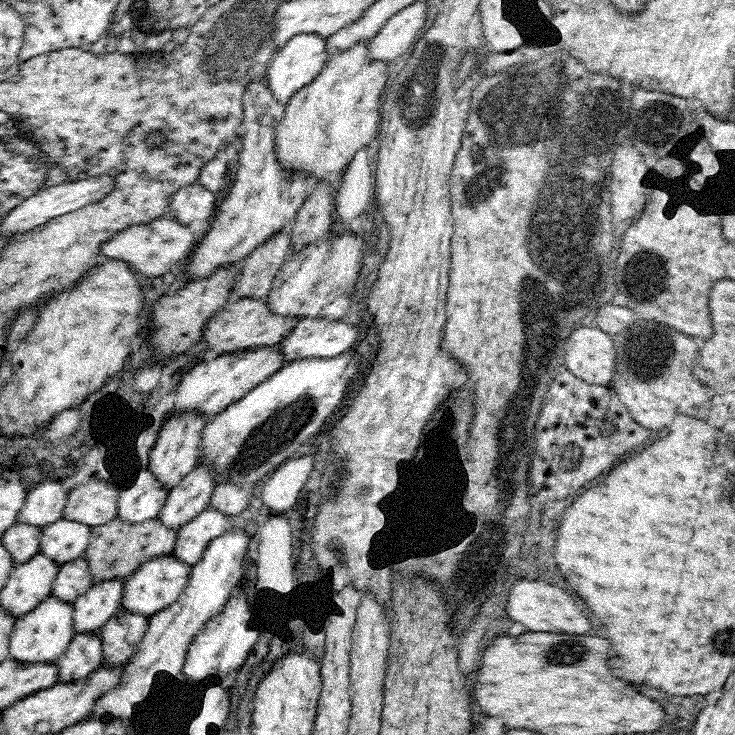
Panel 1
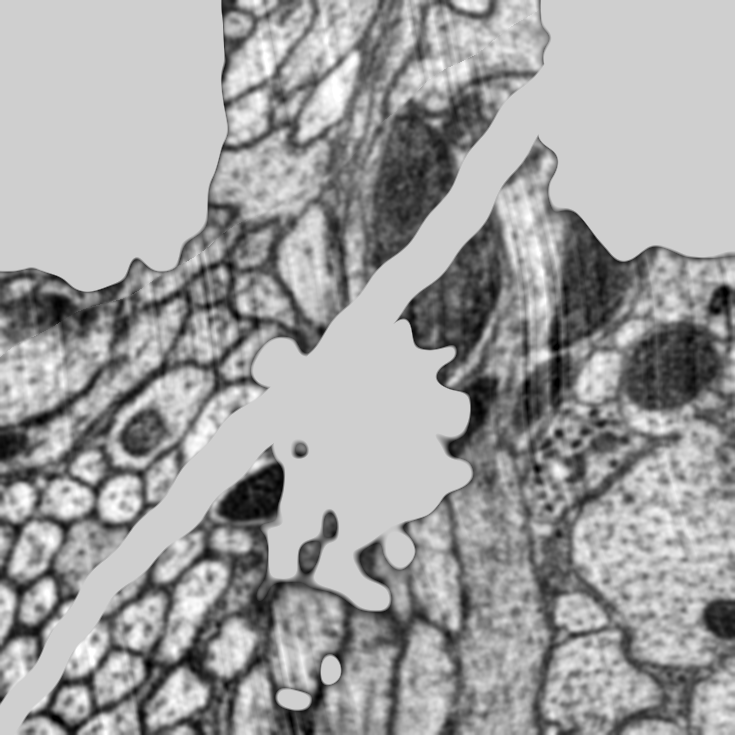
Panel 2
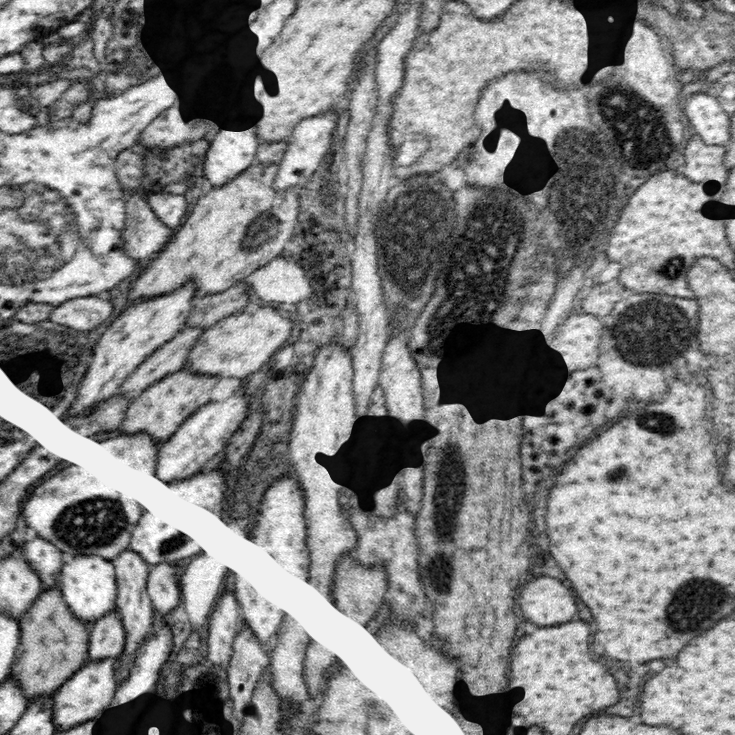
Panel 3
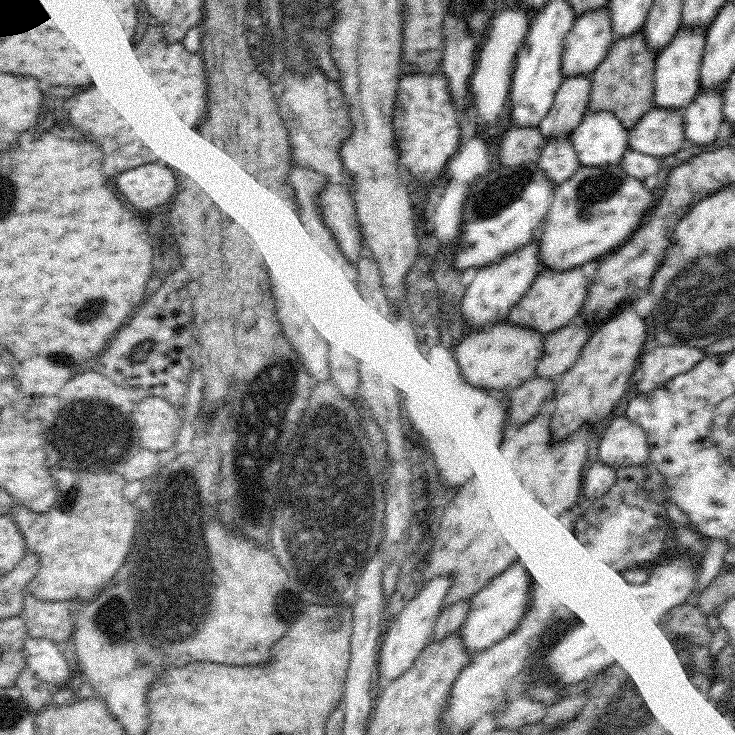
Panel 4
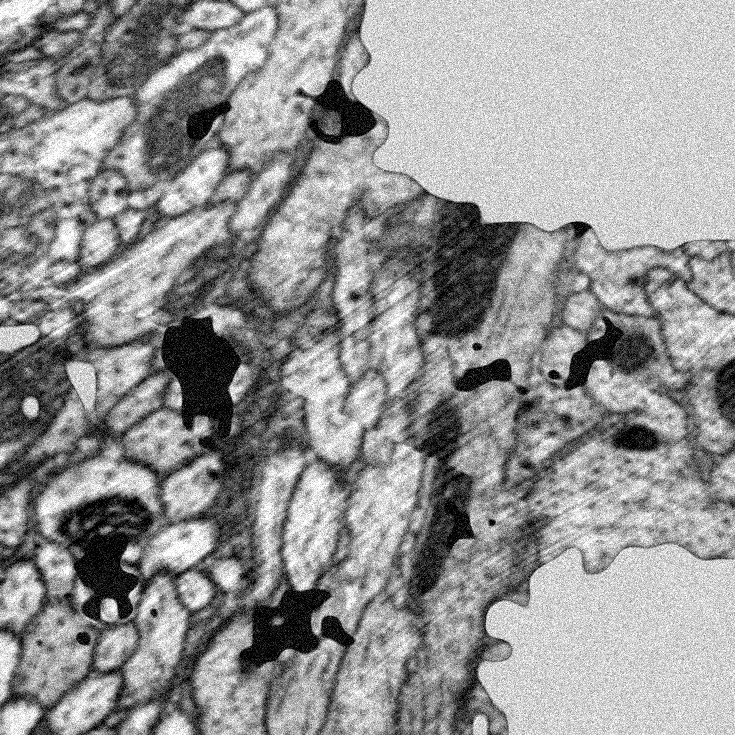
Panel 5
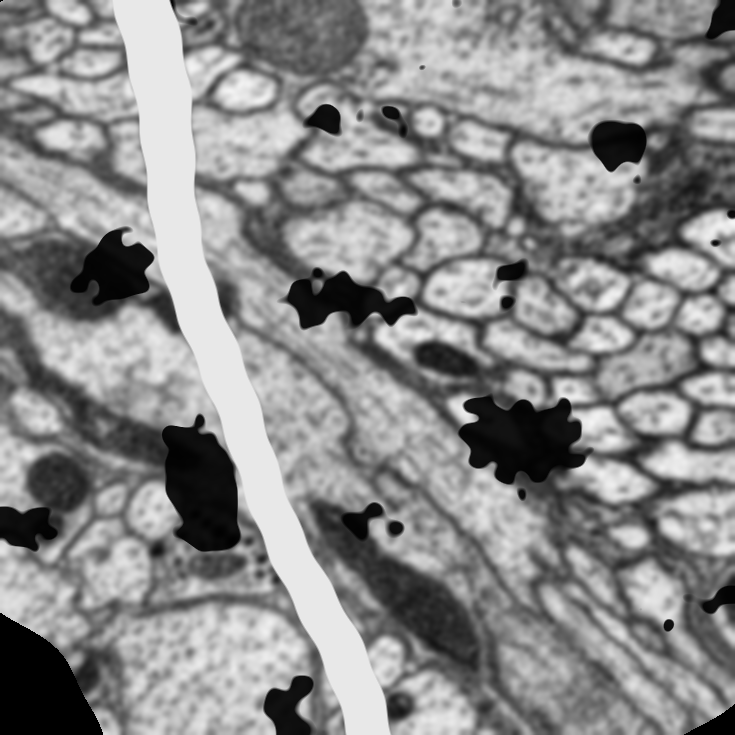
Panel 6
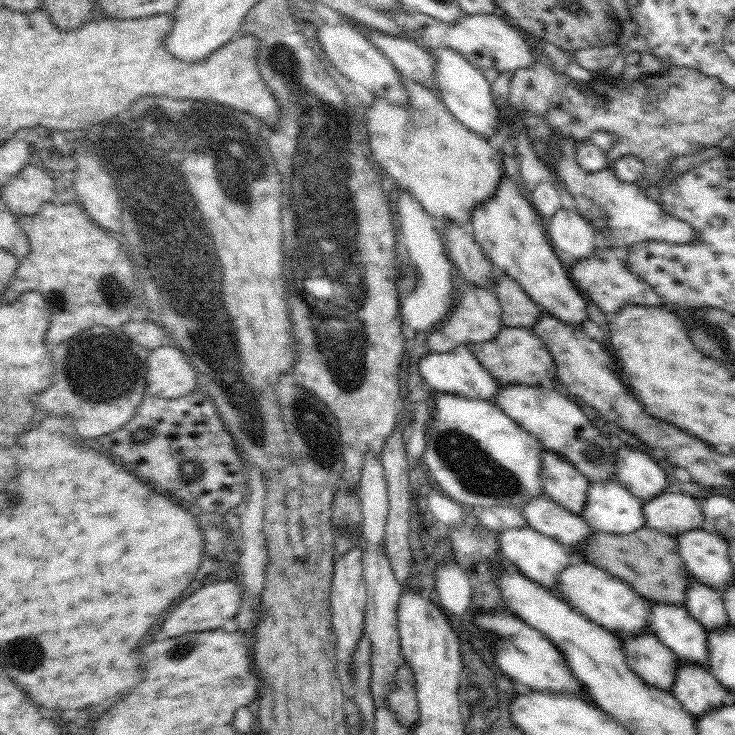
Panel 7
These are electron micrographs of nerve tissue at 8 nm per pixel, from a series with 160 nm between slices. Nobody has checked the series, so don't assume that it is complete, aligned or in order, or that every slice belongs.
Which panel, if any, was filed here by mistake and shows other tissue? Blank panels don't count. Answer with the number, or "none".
none

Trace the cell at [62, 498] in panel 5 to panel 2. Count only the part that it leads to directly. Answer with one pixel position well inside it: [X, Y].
[157, 418]

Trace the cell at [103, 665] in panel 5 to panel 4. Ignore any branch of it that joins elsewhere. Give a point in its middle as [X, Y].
[569, 103]

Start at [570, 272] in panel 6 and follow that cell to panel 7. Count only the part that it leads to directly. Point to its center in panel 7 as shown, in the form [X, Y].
[637, 473]

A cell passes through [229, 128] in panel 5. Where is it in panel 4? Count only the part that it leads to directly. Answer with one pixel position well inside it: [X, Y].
[404, 732]

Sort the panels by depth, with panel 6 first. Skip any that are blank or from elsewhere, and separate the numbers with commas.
6, 1, 7, 2, 4, 3, 5

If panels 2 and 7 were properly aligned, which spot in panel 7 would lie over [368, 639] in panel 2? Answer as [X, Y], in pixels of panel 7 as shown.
[393, 604]

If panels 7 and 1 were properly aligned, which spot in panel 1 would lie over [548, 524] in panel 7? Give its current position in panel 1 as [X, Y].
[179, 526]

